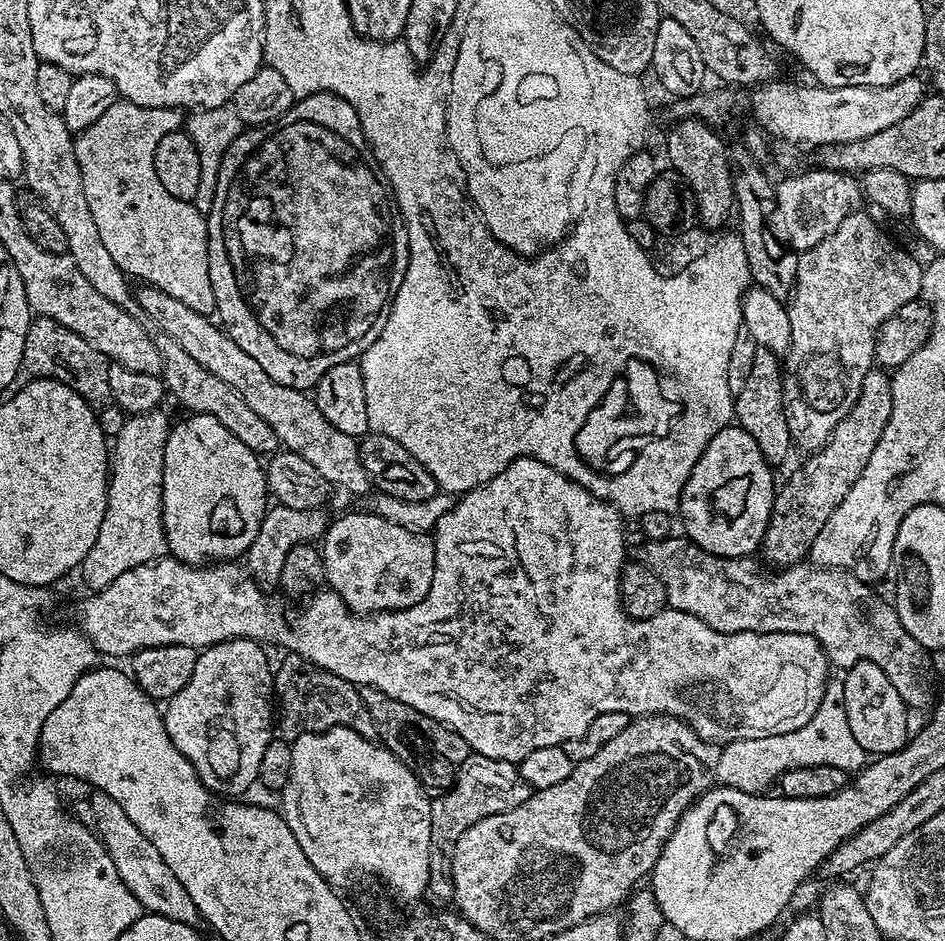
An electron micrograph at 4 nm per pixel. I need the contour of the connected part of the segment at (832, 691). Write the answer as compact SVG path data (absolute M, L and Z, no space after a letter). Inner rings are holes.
M832 678L828 681L825 690L824 700L821 703L814 718L802 726L801 729L794 730L790 734L774 734L766 738L750 738L749 740L729 739L728 745L723 745L720 751L720 761L716 771L716 779L723 787L737 788L743 792L755 792L757 794L765 791L764 784L775 785L777 781L791 768L809 768L810 766L838 766L838 770L849 774L855 774L869 763L869 753L858 746L854 733L850 731L850 722L846 722L846 710L844 709L844 697L842 695L842 684L839 679Z

